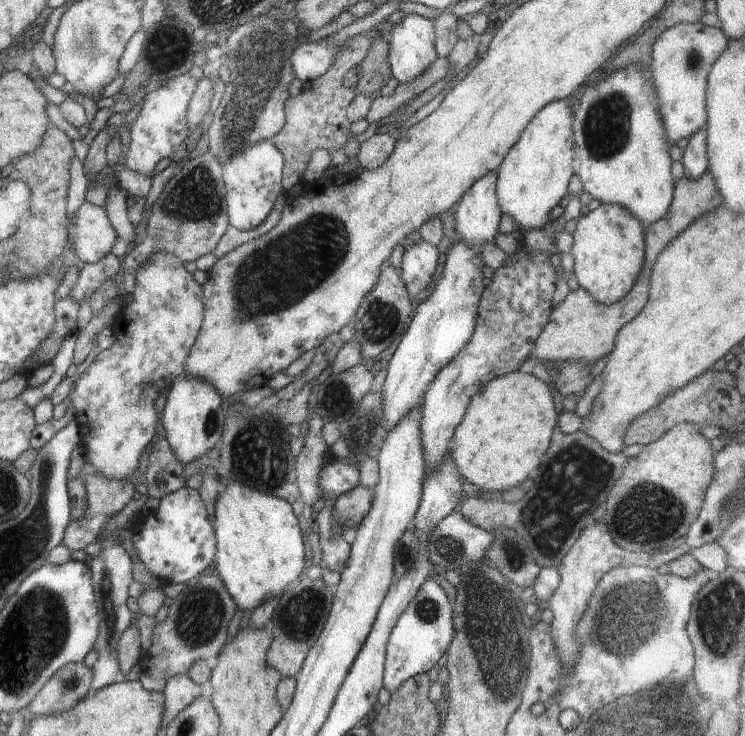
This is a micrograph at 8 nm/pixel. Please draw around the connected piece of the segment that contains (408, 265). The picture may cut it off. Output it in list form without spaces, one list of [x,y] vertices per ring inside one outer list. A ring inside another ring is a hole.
[[[421,239],[404,250],[401,278],[411,296],[420,294],[432,282],[440,260],[440,250],[441,247],[432,246]]]

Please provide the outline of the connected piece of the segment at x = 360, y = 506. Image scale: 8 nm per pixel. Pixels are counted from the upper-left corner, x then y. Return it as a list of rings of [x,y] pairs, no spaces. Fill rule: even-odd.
[[[356,485],[350,492],[342,493],[334,501],[333,518],[346,520],[346,526],[360,524],[372,508],[373,489]]]

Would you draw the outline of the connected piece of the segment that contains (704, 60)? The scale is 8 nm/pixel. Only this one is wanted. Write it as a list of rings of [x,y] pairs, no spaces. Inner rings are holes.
[[[677,22],[662,32],[654,42],[649,70],[656,88],[666,138],[671,146],[705,126],[707,78],[712,65],[728,44],[720,27],[710,27],[701,22]]]

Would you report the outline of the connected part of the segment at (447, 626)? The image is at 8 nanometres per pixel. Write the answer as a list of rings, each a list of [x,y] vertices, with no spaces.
[[[426,579],[412,597],[406,610],[400,614],[390,633],[383,670],[383,686],[390,692],[398,690],[406,680],[427,673],[448,652],[454,640],[452,603],[446,592],[433,579]]]

